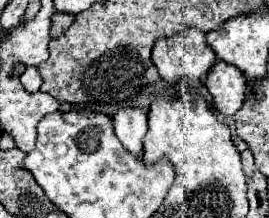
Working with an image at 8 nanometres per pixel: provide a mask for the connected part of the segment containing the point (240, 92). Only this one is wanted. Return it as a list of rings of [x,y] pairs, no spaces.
[[[216,61],[214,67],[208,71],[206,87],[214,99],[214,107],[222,115],[234,115],[244,103],[246,79],[244,73],[234,65]]]

